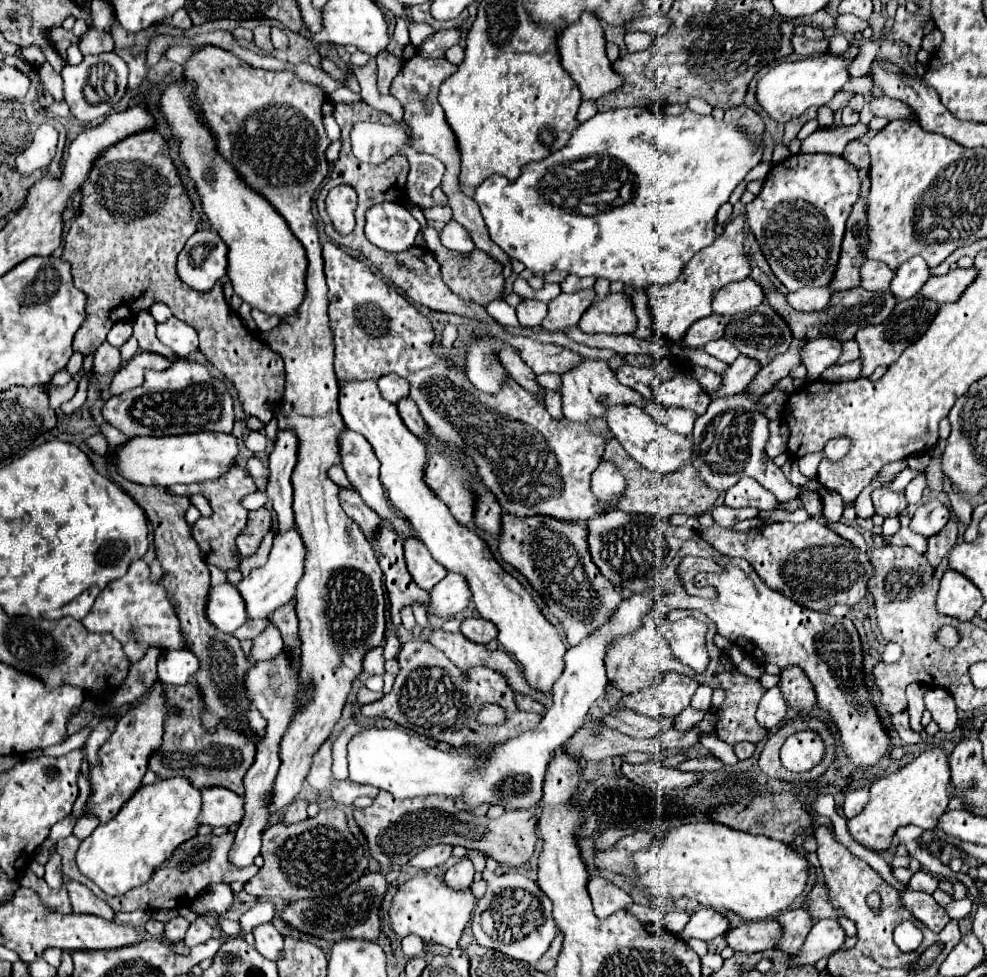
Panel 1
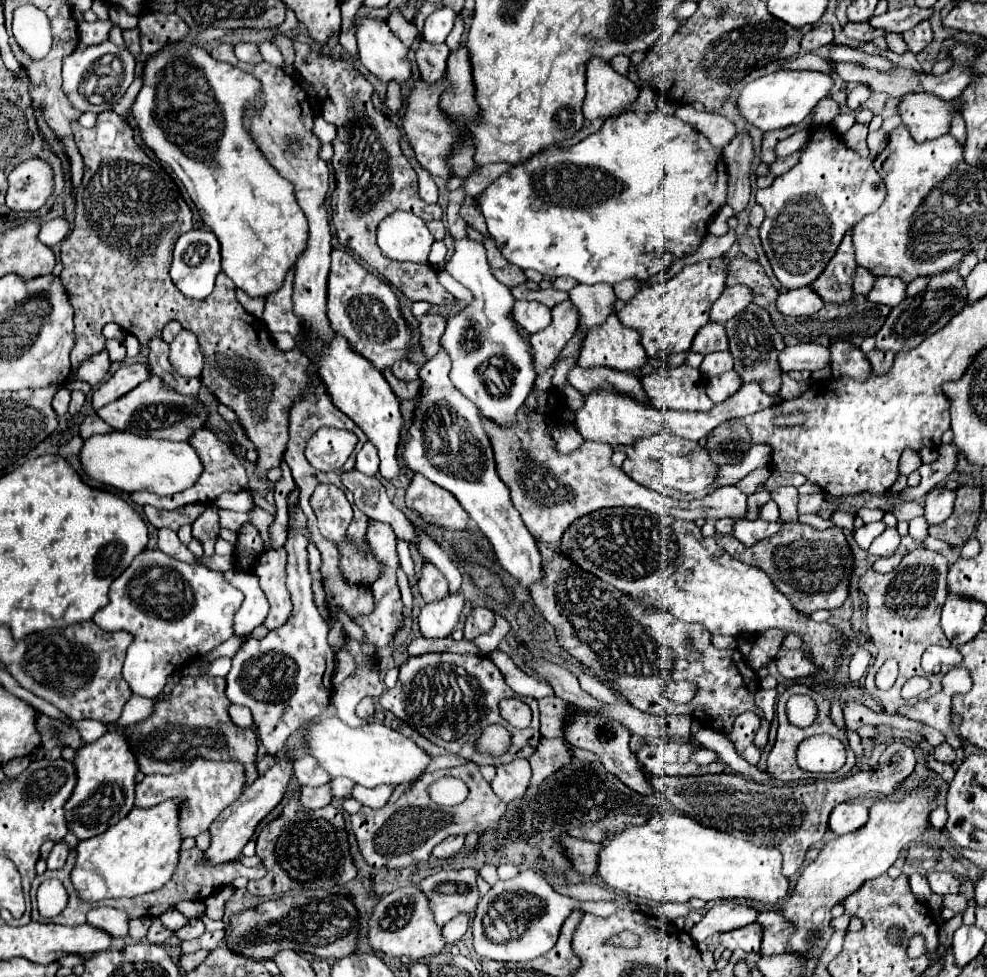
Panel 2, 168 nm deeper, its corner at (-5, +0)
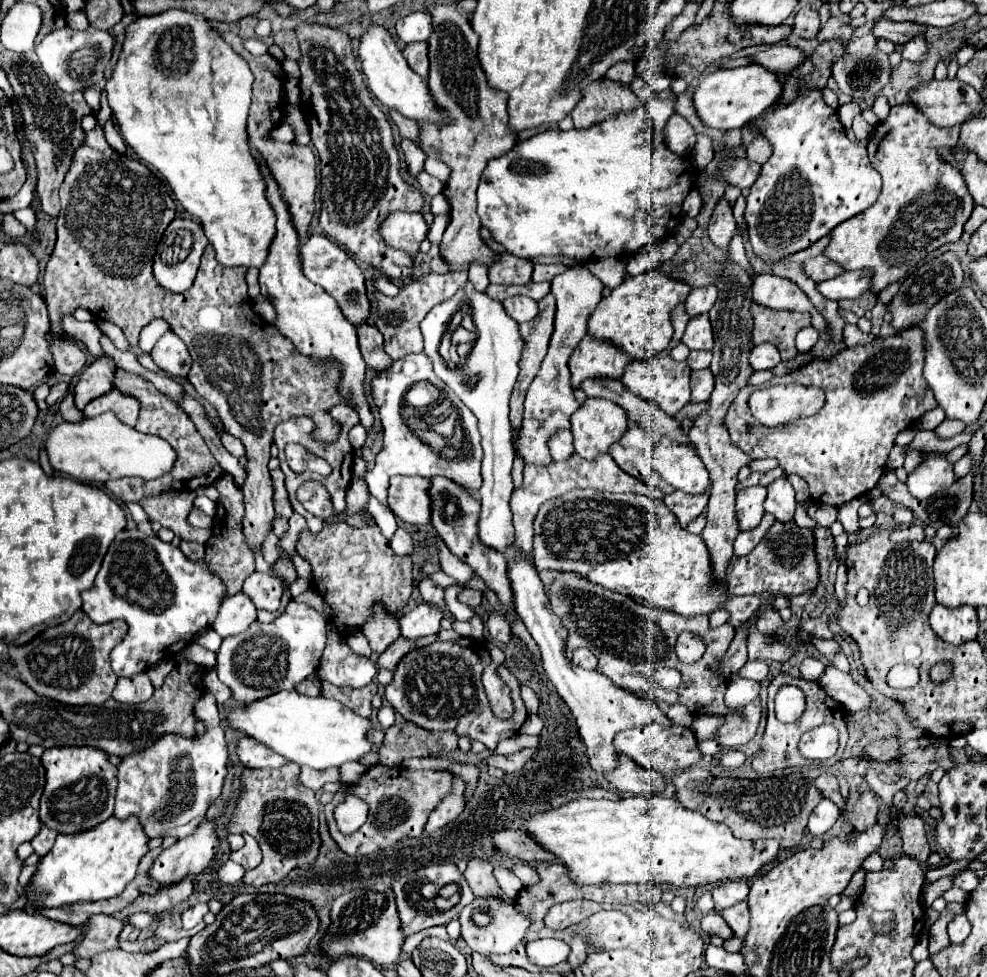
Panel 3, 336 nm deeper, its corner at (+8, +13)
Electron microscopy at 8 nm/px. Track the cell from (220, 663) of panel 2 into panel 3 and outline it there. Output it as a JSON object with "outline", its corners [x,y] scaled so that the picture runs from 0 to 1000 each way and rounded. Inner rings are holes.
{"outline":[[[213,642],[203,645],[198,652],[198,657],[201,657],[207,663],[211,663],[211,665],[215,665],[215,667],[219,667],[223,663],[225,653]]]}

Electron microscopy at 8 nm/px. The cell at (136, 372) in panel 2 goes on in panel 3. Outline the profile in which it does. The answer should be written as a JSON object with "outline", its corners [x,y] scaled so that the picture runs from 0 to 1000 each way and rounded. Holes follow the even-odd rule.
{"outline":[[[103,364],[97,371],[93,371],[81,385],[77,397],[75,397],[75,409],[81,420],[85,416],[99,407],[101,403],[107,403],[109,399],[116,397],[116,381],[118,381],[118,371],[111,364]]]}

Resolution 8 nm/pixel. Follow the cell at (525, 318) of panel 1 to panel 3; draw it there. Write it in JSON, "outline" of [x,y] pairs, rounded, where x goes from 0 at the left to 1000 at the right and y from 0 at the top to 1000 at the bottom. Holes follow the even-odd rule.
{"outline":[[[517,303],[517,305],[513,305],[509,311],[511,311],[513,319],[515,319],[525,332],[537,330],[537,328],[541,328],[543,321],[545,321],[545,311],[543,311],[543,307],[535,305],[535,303]]]}

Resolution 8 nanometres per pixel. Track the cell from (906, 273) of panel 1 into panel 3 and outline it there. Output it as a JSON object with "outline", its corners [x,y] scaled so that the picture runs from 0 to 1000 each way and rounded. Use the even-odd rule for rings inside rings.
{"outline":[[[883,276],[855,278],[843,287],[831,289],[829,295],[831,295],[831,301],[835,301],[841,307],[871,305],[873,301],[883,297]]]}

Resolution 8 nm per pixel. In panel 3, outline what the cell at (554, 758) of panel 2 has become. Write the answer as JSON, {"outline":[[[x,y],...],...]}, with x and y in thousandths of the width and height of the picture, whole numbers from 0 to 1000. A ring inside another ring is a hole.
{"outline":[[[529,766],[521,772],[515,772],[515,774],[505,774],[505,772],[496,772],[490,780],[494,784],[501,784],[501,786],[507,786],[511,790],[523,790],[527,788],[539,774],[541,774],[543,766]]]}

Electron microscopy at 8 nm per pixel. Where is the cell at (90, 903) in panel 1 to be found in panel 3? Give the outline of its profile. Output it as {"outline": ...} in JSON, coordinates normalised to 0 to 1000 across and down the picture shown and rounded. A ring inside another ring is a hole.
{"outline":[[[93,936],[89,940],[89,950],[81,966],[73,972],[77,981],[93,981],[93,976],[99,976],[101,972],[120,970],[120,956],[124,954],[126,946],[124,942],[111,938],[111,936]]]}

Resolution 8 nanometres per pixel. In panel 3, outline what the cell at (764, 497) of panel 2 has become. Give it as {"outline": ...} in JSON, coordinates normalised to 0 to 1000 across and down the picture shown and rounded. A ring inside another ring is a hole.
{"outline":[[[760,497],[748,504],[746,508],[746,530],[750,542],[760,542],[770,536],[770,530],[774,526],[774,510],[776,499],[774,497]]]}

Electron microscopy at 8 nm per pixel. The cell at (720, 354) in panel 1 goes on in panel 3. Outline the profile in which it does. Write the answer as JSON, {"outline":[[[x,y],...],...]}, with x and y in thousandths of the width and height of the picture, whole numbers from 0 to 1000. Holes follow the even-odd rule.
{"outline":[[[701,358],[697,364],[697,375],[701,379],[709,379],[709,377],[717,377],[721,371],[721,360],[719,358]]]}

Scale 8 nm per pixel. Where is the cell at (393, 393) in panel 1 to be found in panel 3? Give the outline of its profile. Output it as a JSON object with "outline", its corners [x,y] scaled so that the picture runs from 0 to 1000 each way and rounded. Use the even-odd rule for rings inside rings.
{"outline":[[[456,276],[452,280],[436,280],[436,282],[417,287],[415,291],[407,293],[407,297],[401,305],[391,305],[383,299],[381,301],[383,323],[379,323],[379,330],[389,344],[389,360],[397,368],[403,368],[417,360],[428,360],[430,348],[426,342],[426,330],[430,328],[430,323],[434,321],[434,317],[438,313],[442,313],[444,309],[448,309],[452,305],[458,305],[458,301],[462,301],[462,297],[472,289],[472,285],[474,285],[472,276]]]}

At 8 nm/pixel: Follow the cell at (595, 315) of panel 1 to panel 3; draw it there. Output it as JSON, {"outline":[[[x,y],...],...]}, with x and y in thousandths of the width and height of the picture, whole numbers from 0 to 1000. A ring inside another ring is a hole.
{"outline":[[[594,342],[575,368],[575,377],[580,381],[580,395],[586,397],[590,389],[602,385],[630,387],[632,375],[638,368],[640,366],[630,356],[624,356],[620,350]]]}

